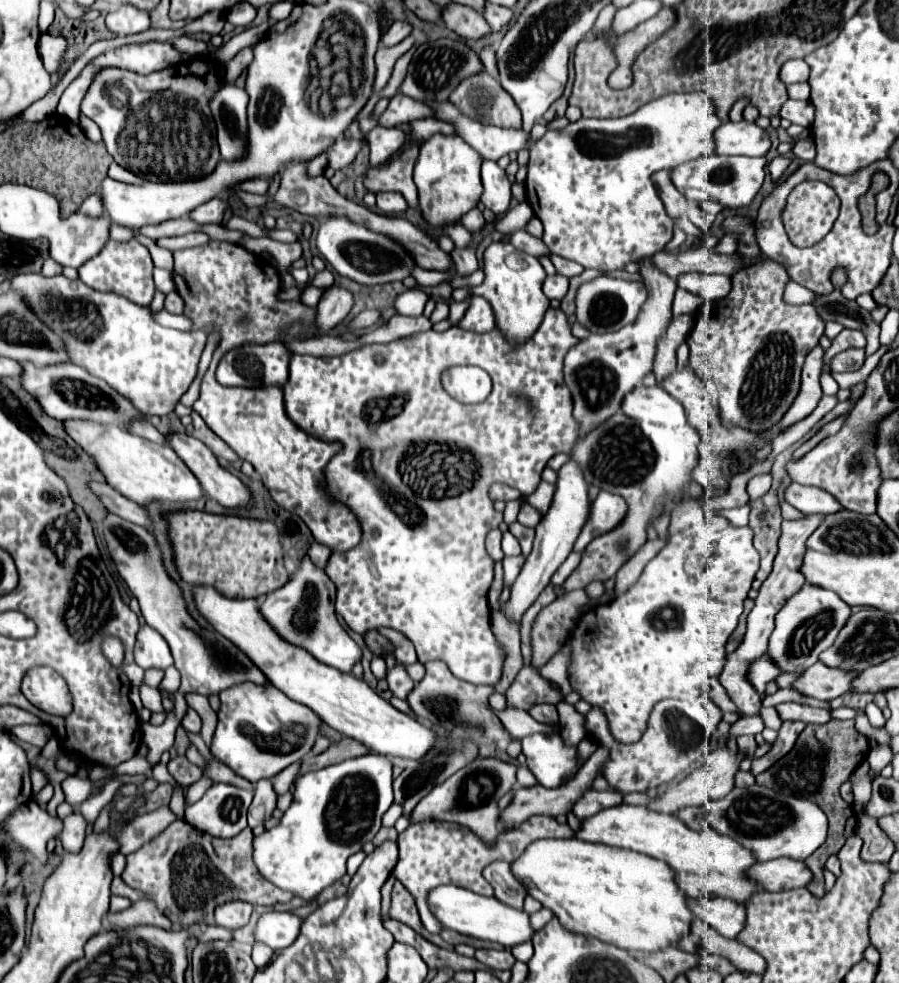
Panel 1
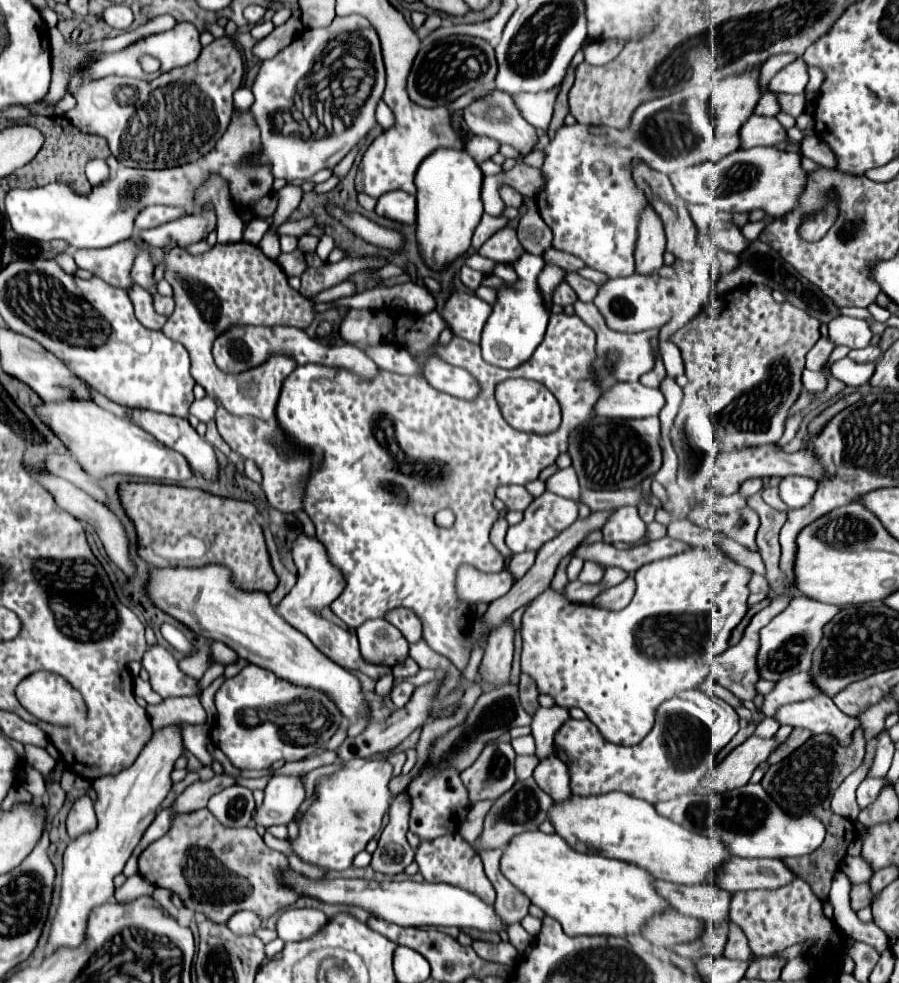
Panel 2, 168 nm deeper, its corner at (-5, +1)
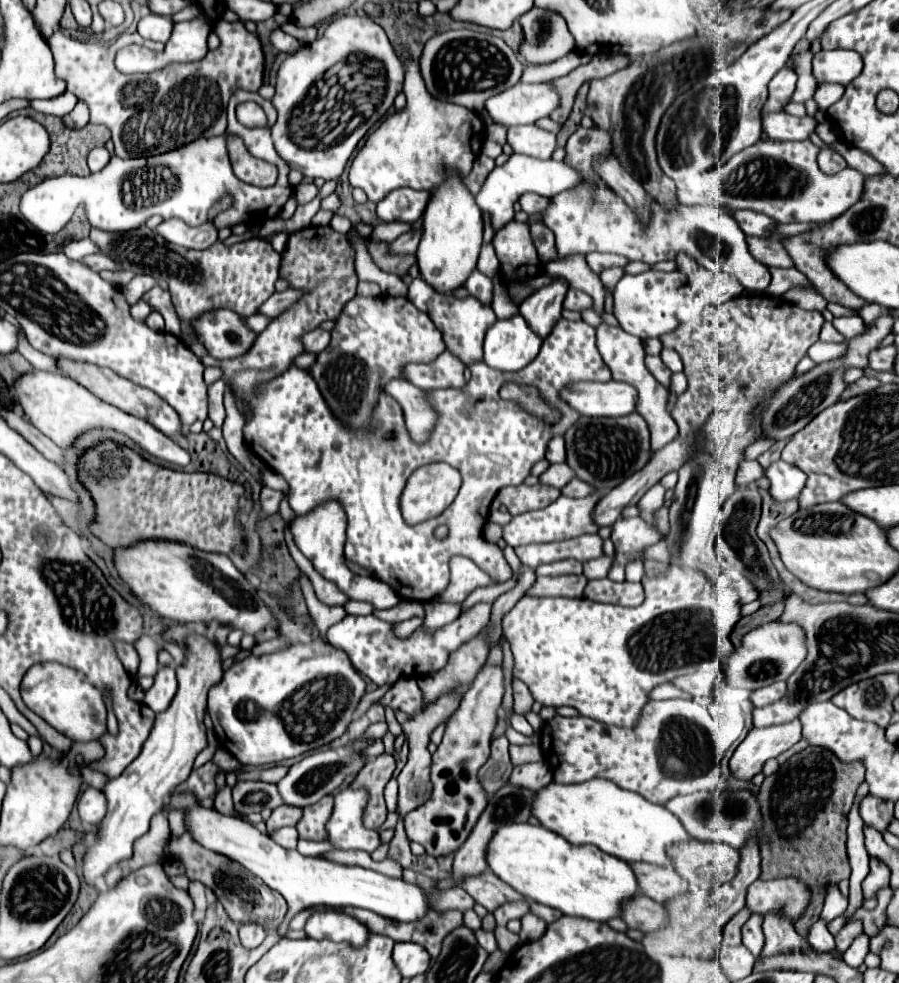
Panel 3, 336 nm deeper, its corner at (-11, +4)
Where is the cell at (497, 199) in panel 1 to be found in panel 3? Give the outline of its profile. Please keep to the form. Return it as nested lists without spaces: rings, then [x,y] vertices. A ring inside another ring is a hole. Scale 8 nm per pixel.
[[[522,194],[518,202],[526,214],[542,214],[542,210],[550,206],[550,198],[542,198],[538,194]]]

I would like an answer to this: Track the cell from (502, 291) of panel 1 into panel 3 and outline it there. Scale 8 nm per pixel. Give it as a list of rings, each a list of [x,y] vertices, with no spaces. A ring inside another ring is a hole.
[[[516,314],[510,320],[496,320],[486,332],[484,362],[494,370],[516,372],[536,358],[540,346],[542,340]]]

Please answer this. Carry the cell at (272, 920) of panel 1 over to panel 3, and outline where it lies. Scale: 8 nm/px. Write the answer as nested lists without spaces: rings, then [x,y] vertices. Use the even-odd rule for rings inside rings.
[[[318,910],[304,926],[306,934],[316,940],[332,940],[346,942],[352,948],[364,946],[366,938],[370,938],[370,928],[358,922],[356,918],[332,910]]]

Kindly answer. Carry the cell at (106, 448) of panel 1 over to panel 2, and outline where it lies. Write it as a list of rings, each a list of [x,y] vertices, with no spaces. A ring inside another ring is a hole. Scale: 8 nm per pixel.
[[[60,401],[60,403],[44,403],[36,409],[40,419],[50,425],[50,429],[62,439],[68,453],[90,473],[94,479],[104,479],[108,475],[128,475],[128,477],[144,477],[156,481],[184,483],[192,477],[192,469],[188,461],[168,449],[160,441],[156,441],[150,433],[140,429],[136,423],[128,419],[120,419],[94,401]]]

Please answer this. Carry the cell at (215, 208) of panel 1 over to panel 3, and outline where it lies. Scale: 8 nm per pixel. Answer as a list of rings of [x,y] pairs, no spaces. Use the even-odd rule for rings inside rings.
[[[170,218],[170,220],[164,220],[156,230],[168,242],[184,246],[184,248],[194,248],[194,250],[204,250],[218,240],[218,230],[214,228],[212,222],[192,228],[178,218]]]

